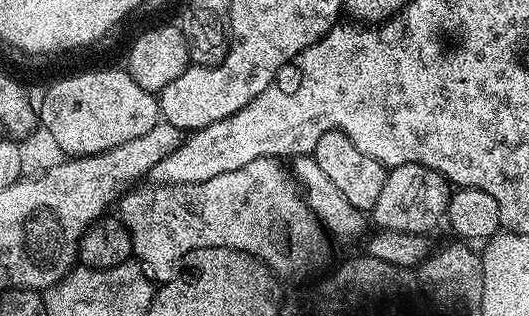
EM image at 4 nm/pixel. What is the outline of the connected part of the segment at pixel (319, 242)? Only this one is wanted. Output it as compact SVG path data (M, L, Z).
M261 158L252 160L252 164L244 164L244 168L236 168L236 172L224 172L200 184L135 185L122 195L116 206L122 222L130 230L130 239L134 245L133 257L143 267L149 268L151 279L158 284L177 278L180 270L174 265L200 248L243 250L279 275L291 274L294 278L320 269L330 258L331 239L322 223L310 211L305 197L296 187L291 171L282 166L285 165L279 159Z

